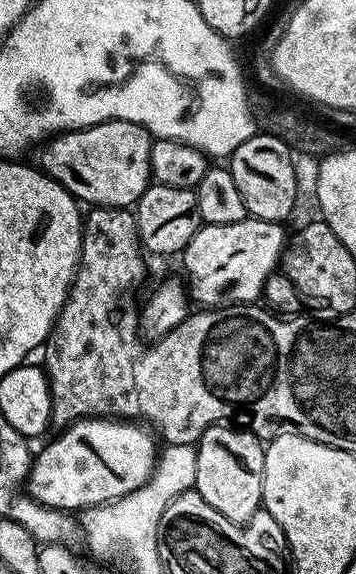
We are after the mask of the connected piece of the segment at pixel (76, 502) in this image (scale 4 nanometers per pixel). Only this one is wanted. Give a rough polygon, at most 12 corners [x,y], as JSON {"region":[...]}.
{"region":[[78,419],[34,456],[27,494],[75,513],[156,469],[156,436]]}

